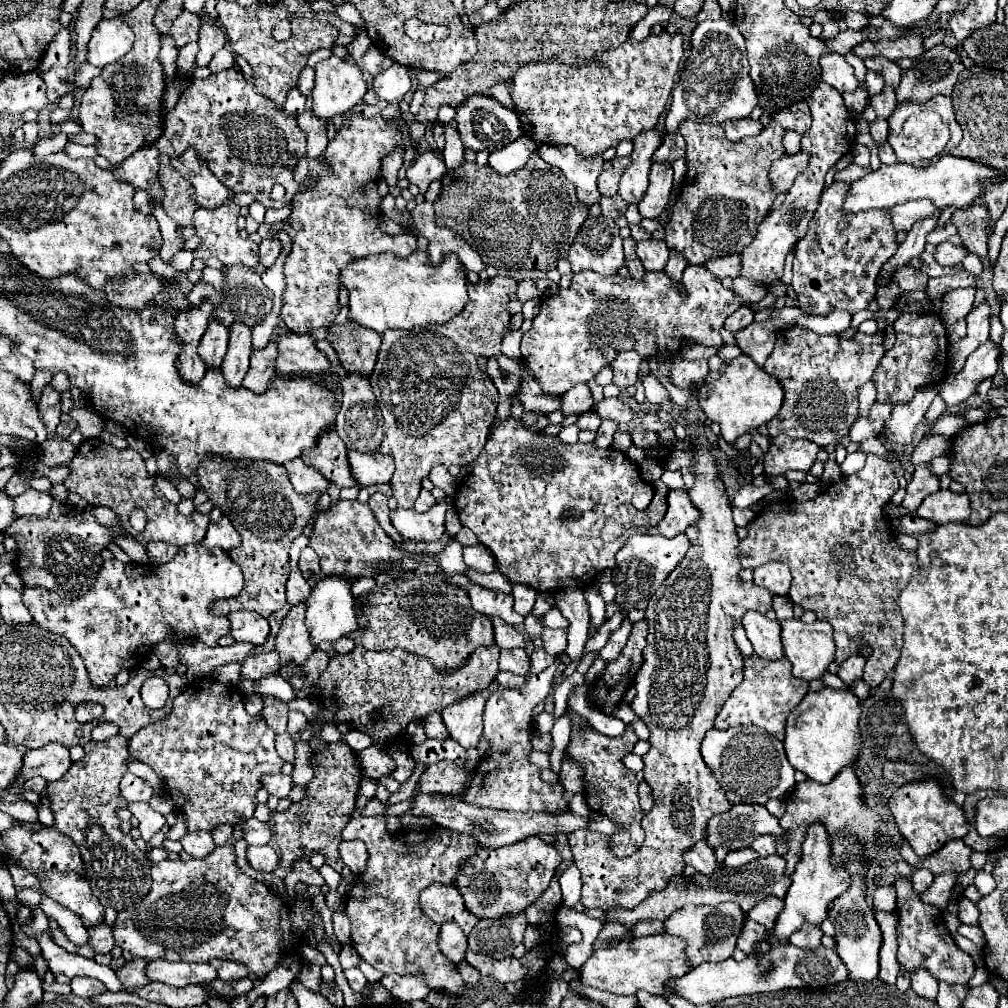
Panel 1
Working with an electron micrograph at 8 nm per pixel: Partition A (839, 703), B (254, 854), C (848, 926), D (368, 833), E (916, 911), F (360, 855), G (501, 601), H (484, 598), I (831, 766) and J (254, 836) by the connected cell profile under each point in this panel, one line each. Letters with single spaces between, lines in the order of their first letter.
A I
B
C
D
E
F
G H
J

